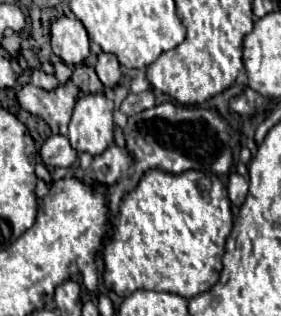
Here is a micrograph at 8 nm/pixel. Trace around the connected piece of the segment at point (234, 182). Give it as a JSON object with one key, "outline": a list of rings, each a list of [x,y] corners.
{"outline":[[[230,173],[230,179],[228,179],[228,195],[230,195],[230,201],[240,207],[246,199],[246,193],[248,193],[248,181],[240,175],[240,173]]]}

